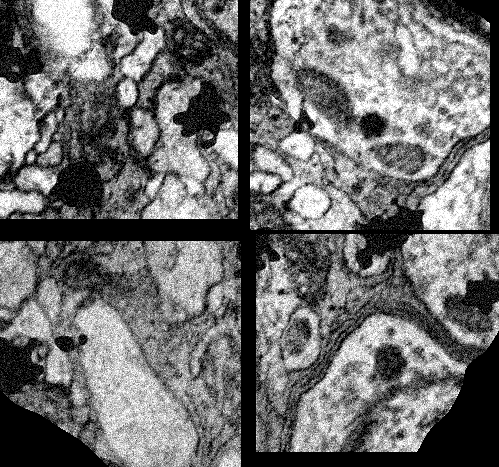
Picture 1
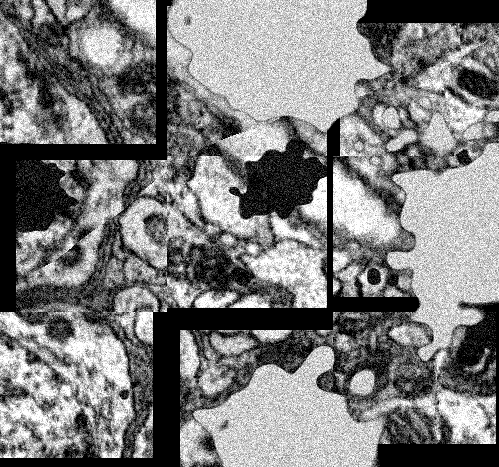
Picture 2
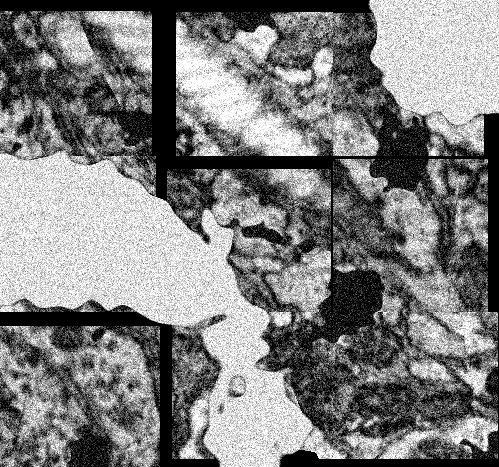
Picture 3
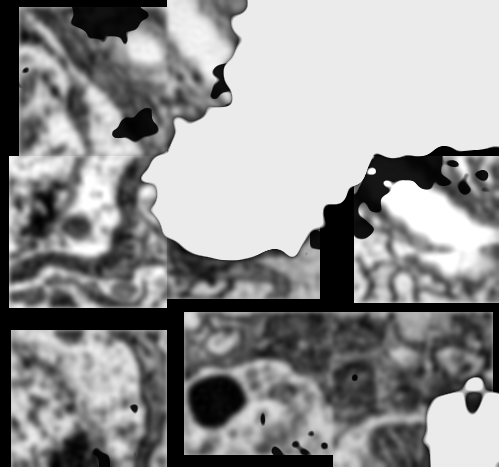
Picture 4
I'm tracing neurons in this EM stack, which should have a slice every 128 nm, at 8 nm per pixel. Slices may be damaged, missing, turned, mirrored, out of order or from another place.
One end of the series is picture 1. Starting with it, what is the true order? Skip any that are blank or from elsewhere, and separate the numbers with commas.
1, 4, 2, 3

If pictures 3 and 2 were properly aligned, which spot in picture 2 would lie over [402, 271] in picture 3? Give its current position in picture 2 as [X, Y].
[389, 240]

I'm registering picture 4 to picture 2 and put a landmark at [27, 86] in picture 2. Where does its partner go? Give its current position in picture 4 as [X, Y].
[55, 92]

